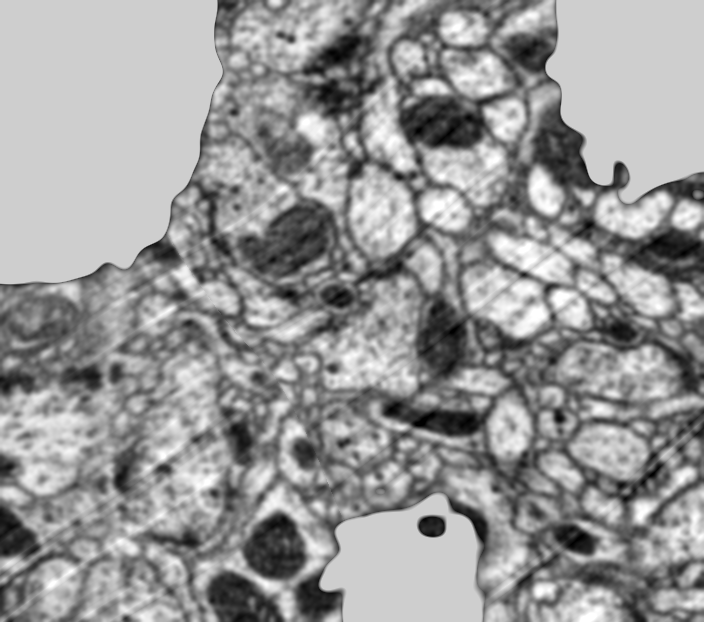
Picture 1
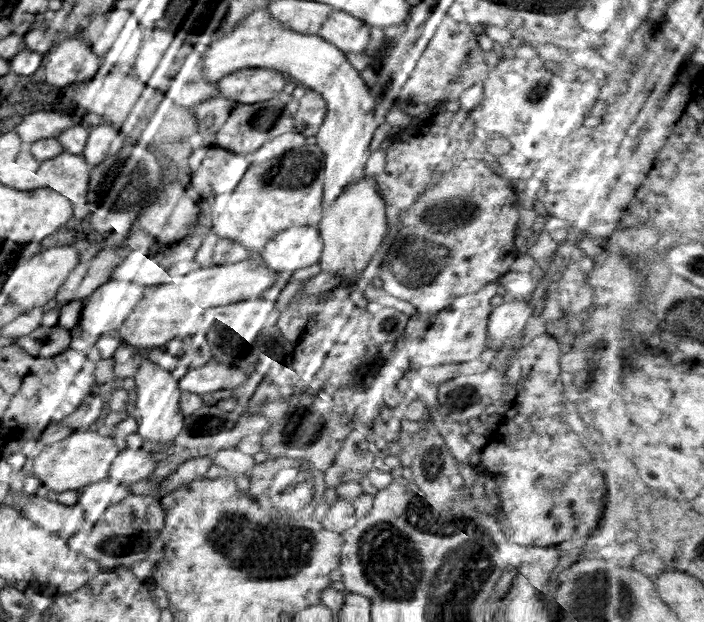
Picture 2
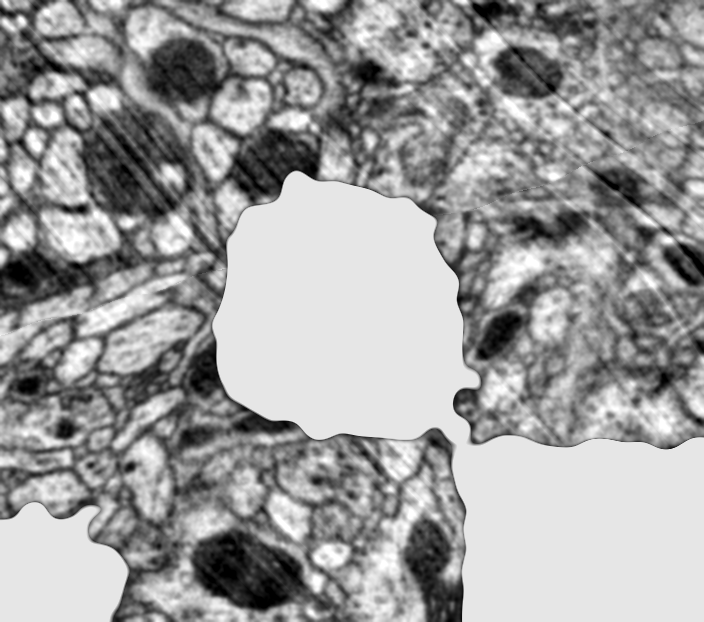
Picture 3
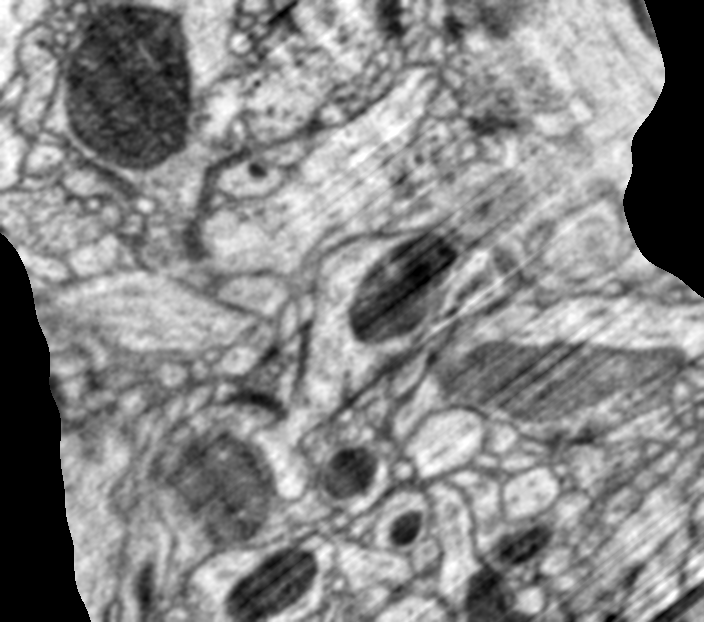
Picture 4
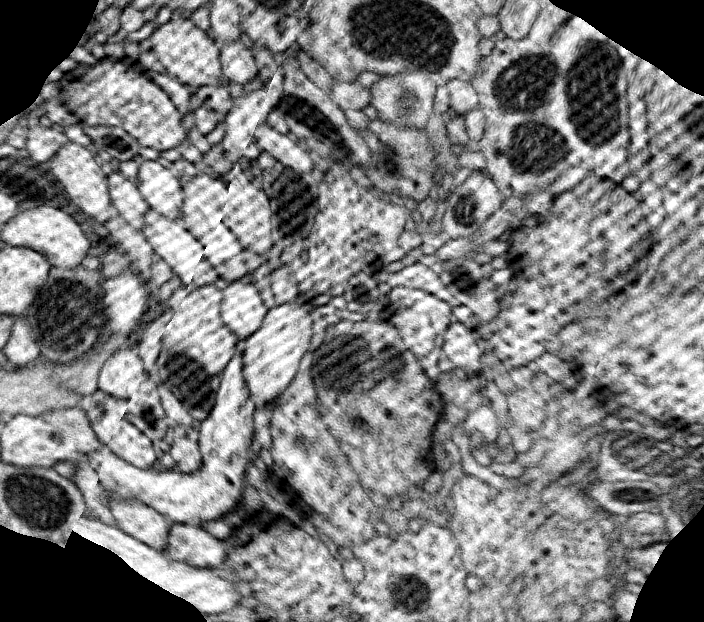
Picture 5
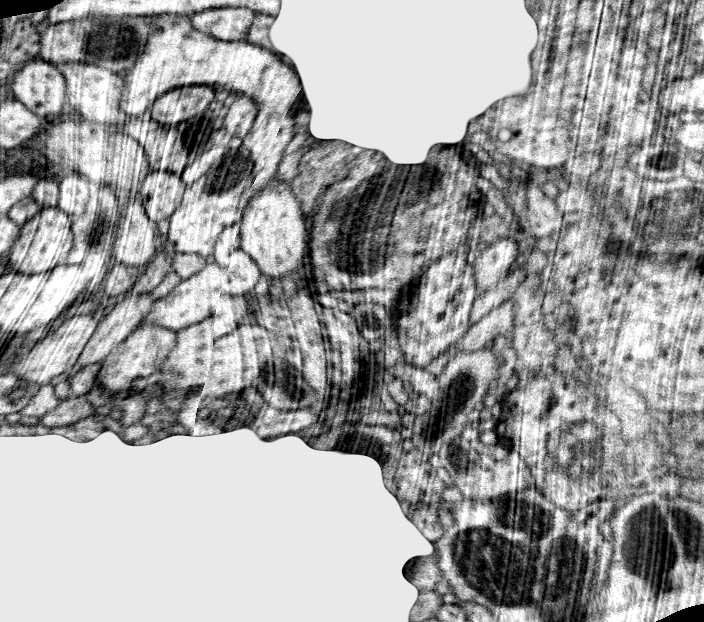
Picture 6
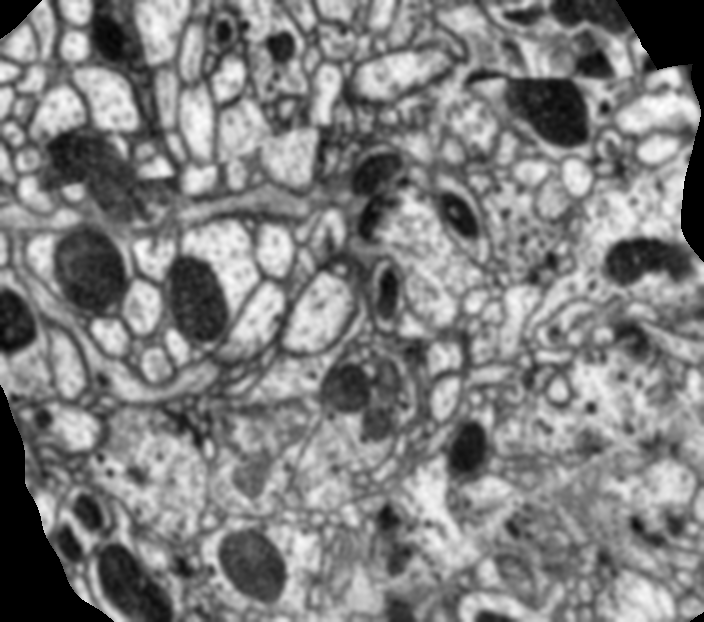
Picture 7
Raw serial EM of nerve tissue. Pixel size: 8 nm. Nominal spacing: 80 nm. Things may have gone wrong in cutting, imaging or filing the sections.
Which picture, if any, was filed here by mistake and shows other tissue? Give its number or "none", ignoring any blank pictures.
4

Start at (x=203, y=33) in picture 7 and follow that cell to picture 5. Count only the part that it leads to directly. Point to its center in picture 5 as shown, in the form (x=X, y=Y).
(x=124, y=197)

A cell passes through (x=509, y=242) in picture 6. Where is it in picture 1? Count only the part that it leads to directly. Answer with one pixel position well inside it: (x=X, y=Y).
(x=220, y=296)

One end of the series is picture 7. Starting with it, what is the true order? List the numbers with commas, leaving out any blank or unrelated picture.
7, 3, 1, 5, 2, 6

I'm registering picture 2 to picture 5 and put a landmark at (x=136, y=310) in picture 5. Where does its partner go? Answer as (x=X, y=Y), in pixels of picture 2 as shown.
(x=186, y=224)

